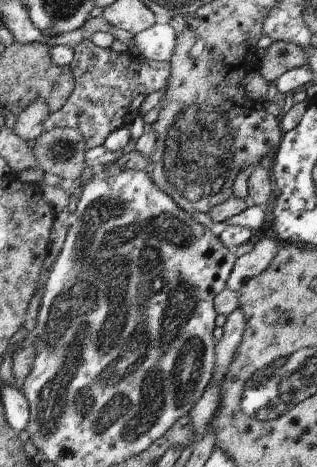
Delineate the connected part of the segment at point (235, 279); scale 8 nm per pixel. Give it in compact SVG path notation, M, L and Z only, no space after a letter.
M263 238L256 242L250 252L236 258L227 286L237 292L248 280L267 270L278 255L281 244L277 238Z

